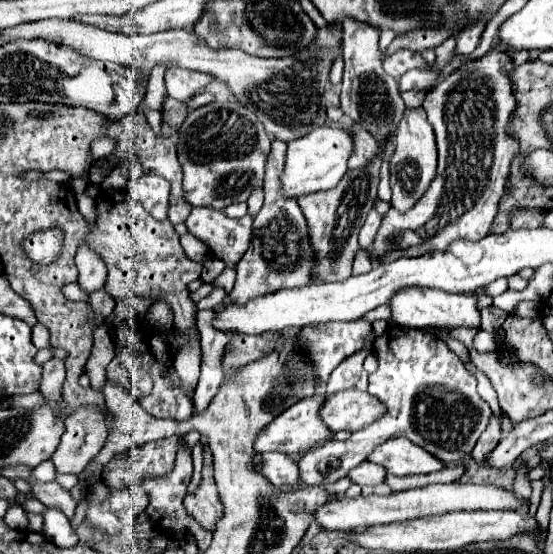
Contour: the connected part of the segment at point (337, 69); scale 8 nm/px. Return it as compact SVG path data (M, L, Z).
M342 54L338 55L338 59L334 59L334 65L332 65L332 71L330 71L330 83L332 85L338 85L340 79L343 77L344 61Z

